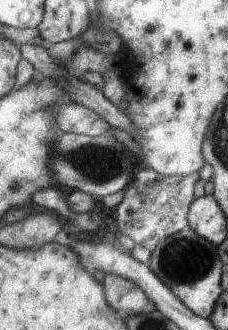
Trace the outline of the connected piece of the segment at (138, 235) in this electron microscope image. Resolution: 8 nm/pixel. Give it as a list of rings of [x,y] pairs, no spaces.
[[[141,168],[124,190],[124,197],[114,211],[118,229],[129,236],[135,244],[154,250],[162,240],[177,234],[189,225],[189,210],[196,196],[196,184],[200,170],[186,176],[163,175],[154,169]]]

